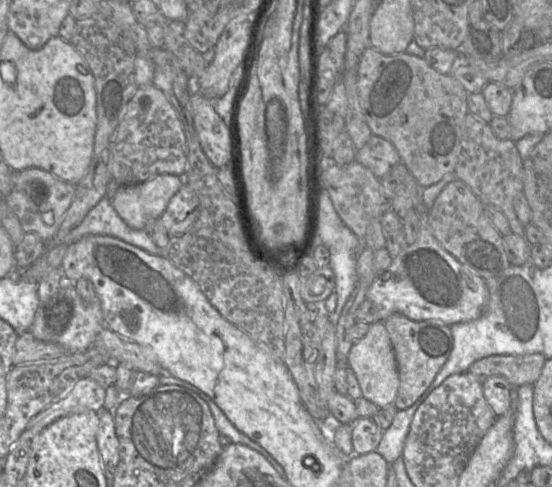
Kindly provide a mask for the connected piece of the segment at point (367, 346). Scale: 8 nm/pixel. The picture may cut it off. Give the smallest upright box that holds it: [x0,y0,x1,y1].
[347,321,399,408]

